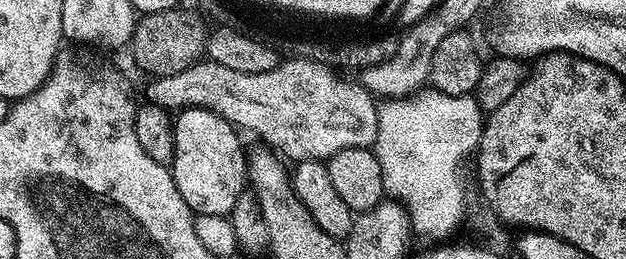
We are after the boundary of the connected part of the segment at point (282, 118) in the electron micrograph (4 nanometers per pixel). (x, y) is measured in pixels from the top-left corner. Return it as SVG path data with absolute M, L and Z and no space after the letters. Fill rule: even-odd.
M294 57L288 59L286 63L285 60L278 62L277 66L267 73L239 73L239 69L227 69L227 65L202 61L183 69L183 73L150 78L149 84L145 87L144 98L166 109L186 107L207 109L223 117L242 132L250 131L251 134L258 135L265 142L262 144L266 148L280 153L286 160L328 161L332 155L339 153L339 149L372 148L376 141L376 131L379 129L378 100L368 93L363 93L356 82L353 84L336 79L333 76L336 74L329 67L315 60Z

